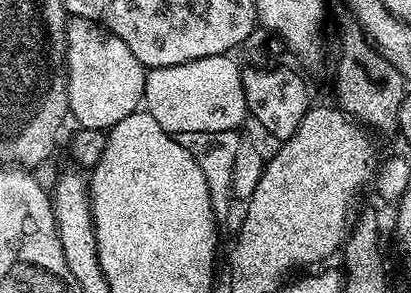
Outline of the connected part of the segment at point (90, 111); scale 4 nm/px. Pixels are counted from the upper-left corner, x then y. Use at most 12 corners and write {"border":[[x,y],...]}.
{"border":[[100,23],[65,25],[67,111],[108,132],[147,68]]}

